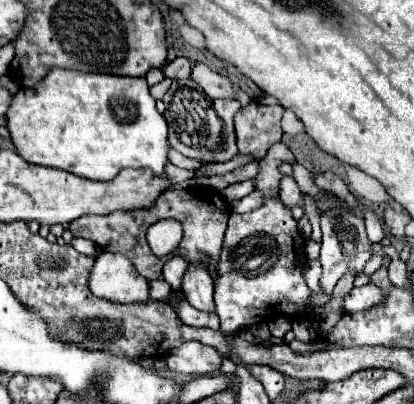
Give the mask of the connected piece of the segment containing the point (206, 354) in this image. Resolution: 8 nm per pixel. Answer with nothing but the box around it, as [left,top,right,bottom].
[166,342,222,374]

